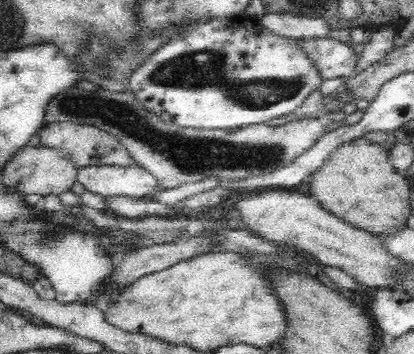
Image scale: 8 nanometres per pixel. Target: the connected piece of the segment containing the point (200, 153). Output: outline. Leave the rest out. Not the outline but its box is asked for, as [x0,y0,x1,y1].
[45,87,329,191]

